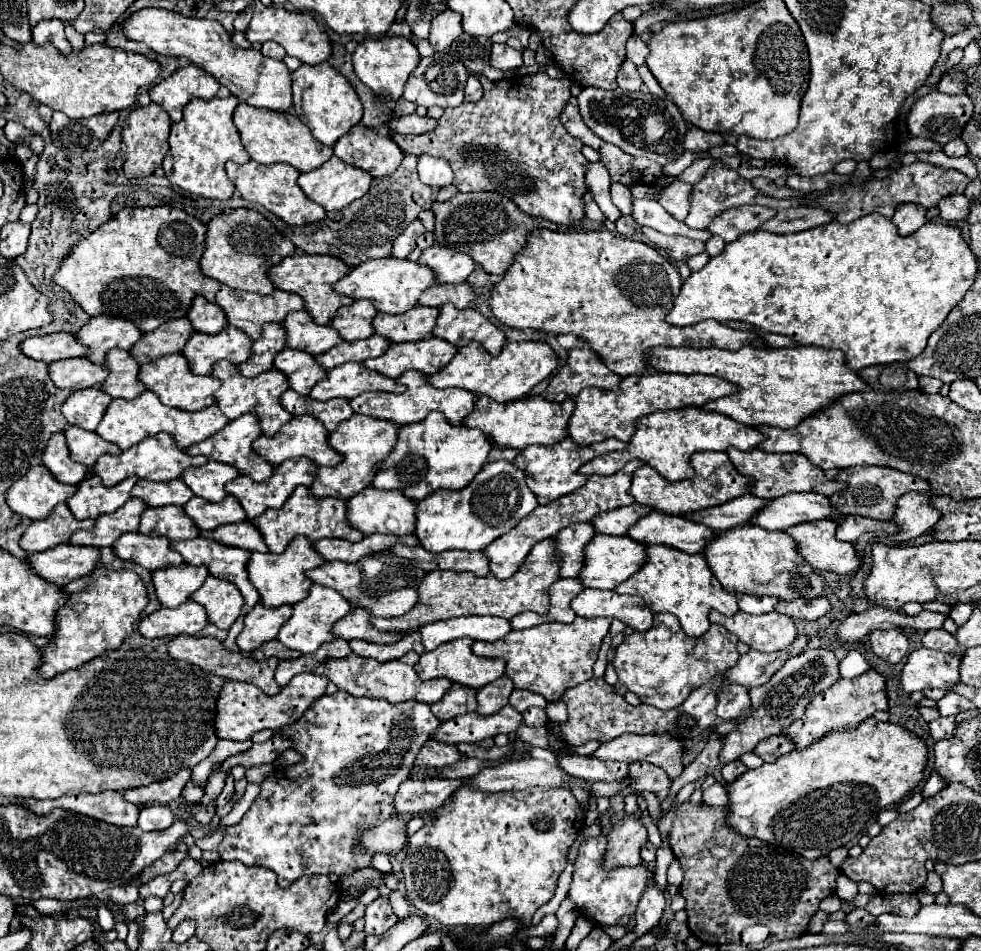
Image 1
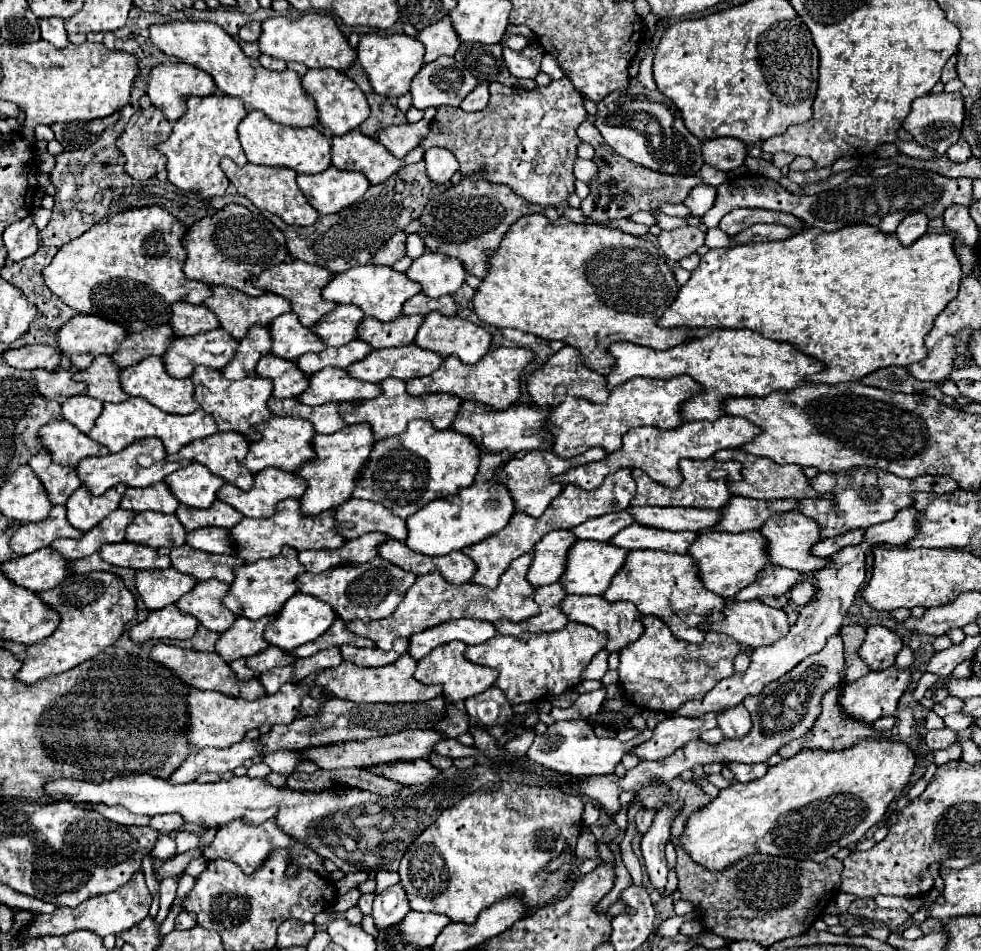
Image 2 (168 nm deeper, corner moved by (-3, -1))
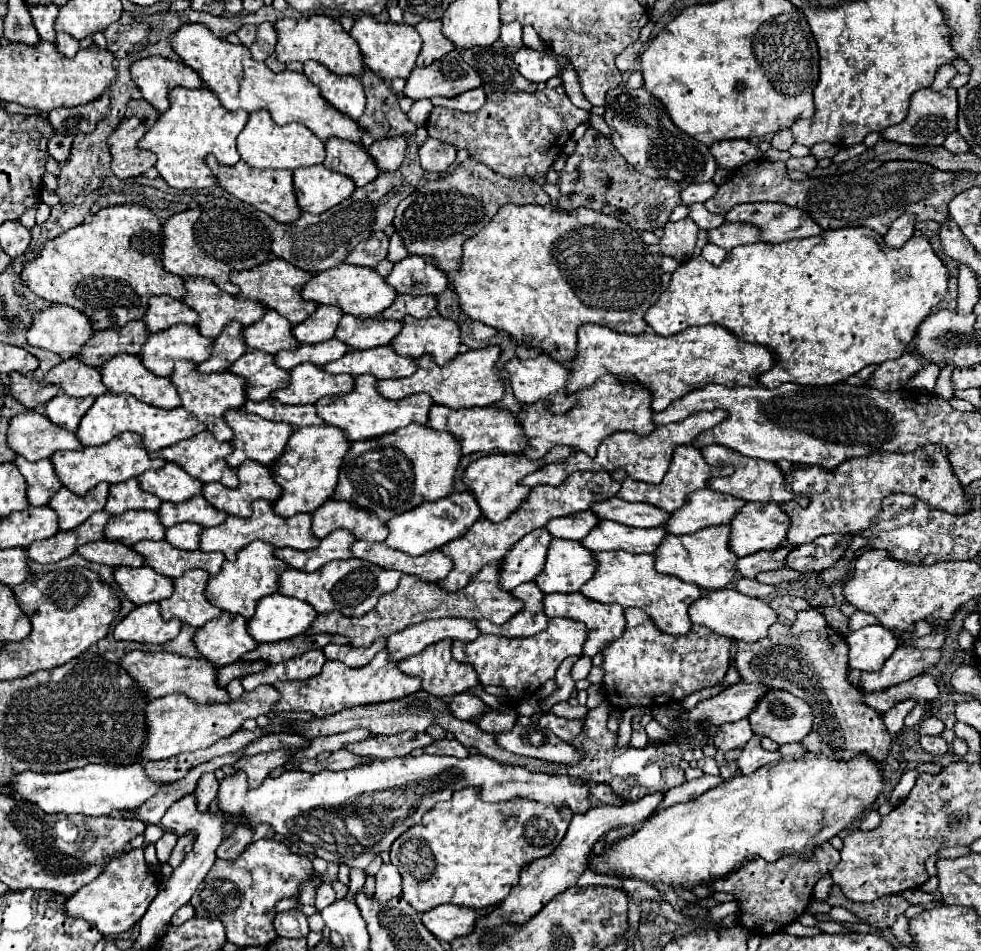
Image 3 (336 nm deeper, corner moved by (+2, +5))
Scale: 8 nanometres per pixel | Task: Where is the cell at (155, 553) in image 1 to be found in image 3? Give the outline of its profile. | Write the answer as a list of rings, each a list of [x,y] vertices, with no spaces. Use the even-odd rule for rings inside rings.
[[[108,540],[90,542],[82,548],[78,548],[76,554],[86,558],[88,562],[106,564],[106,566],[112,566],[112,568],[118,568],[118,566],[138,568],[138,566],[144,564],[144,558],[140,554],[136,554],[132,548],[118,544],[118,542],[108,542]]]

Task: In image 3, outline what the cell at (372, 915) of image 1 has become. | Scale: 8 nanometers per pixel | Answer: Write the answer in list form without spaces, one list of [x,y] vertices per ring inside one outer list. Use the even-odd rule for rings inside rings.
[[[382,864],[376,874],[376,900],[388,902],[402,892],[402,878],[394,864]]]

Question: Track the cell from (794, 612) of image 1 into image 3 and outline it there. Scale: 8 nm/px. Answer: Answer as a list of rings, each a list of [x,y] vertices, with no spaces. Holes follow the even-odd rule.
[[[738,576],[736,580],[736,590],[746,594],[746,596],[754,596],[754,598],[770,598],[772,592],[774,592],[774,586],[766,586],[766,584],[760,584],[758,580],[750,580],[750,578],[742,578]]]

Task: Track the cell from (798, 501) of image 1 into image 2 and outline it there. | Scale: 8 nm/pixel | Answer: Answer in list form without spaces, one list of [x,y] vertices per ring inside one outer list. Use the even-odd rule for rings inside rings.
[[[733,496],[727,506],[723,506],[723,518],[715,526],[715,530],[727,530],[727,532],[745,532],[745,530],[759,530],[767,518],[783,512],[797,510],[799,500],[785,498],[775,502],[759,502],[753,498]]]

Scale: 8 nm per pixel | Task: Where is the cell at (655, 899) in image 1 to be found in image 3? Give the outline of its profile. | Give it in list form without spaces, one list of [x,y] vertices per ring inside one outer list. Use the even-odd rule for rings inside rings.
[[[704,774],[702,778],[696,778],[696,780],[690,780],[690,782],[684,782],[682,786],[676,786],[672,790],[666,792],[666,798],[662,800],[660,808],[668,808],[668,806],[674,806],[678,802],[684,802],[684,800],[692,800],[692,798],[698,798],[700,794],[704,794],[706,790],[710,788],[716,788],[724,782],[722,776],[708,776]]]

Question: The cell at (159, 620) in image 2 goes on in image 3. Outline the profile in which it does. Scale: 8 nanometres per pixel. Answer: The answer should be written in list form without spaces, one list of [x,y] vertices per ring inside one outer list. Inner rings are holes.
[[[152,602],[152,604],[136,606],[136,608],[114,628],[114,638],[116,638],[116,640],[130,640],[130,642],[144,642],[144,644],[162,644],[162,642],[168,642],[168,640],[172,640],[174,636],[178,636],[180,626],[182,626],[182,622],[178,622],[178,620],[168,620],[168,622],[164,622],[164,620],[160,618],[158,604]]]

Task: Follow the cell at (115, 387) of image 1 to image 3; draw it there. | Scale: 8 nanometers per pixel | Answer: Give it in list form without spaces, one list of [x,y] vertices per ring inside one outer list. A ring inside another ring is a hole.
[[[68,358],[54,366],[42,380],[44,386],[56,384],[62,388],[64,394],[84,398],[84,396],[100,396],[106,392],[106,386],[102,384],[102,376],[96,368],[90,368],[82,364],[76,358]]]

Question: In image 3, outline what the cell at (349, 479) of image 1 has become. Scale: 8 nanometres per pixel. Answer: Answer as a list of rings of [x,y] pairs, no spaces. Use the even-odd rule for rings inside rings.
[[[322,424],[294,430],[282,456],[272,464],[272,472],[275,472],[274,480],[282,488],[278,502],[272,502],[274,512],[290,518],[300,512],[312,514],[316,508],[320,508],[336,488],[338,472],[348,448],[350,442],[346,440],[340,428]]]

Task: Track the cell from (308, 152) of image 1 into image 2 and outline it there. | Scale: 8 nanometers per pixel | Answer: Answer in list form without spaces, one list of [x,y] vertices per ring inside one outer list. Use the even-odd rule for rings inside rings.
[[[249,112],[239,124],[239,140],[245,156],[253,164],[287,166],[297,174],[317,174],[331,166],[331,140],[317,128],[293,128],[271,122],[263,112]]]

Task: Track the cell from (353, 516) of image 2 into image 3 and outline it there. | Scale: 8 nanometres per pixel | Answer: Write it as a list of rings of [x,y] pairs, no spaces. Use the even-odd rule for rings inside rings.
[[[328,500],[312,514],[312,536],[322,540],[338,528],[344,528],[352,532],[356,540],[366,542],[384,542],[388,536],[386,524],[382,524],[378,516],[360,510],[350,502]]]

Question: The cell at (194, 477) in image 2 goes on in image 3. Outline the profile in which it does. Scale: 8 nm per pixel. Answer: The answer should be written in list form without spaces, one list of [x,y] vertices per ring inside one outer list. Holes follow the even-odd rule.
[[[166,462],[160,470],[148,470],[142,476],[138,476],[138,484],[144,492],[150,492],[160,500],[168,502],[188,500],[200,494],[202,490],[200,480],[192,480],[192,476],[186,476],[182,468],[170,462]]]

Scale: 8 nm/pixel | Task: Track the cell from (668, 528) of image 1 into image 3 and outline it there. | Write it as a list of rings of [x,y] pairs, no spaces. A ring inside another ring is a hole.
[[[600,522],[592,528],[588,536],[580,542],[590,552],[600,550],[624,550],[630,554],[652,554],[662,538],[666,536],[664,528],[630,528],[614,522]]]

